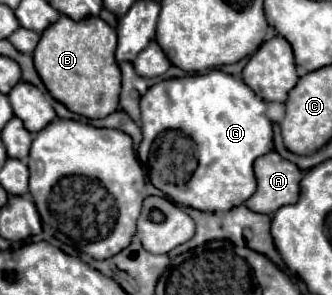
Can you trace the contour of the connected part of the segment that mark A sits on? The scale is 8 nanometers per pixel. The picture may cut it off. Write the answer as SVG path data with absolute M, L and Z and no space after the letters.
M270 151L254 161L254 175L258 189L244 203L250 211L272 215L280 207L298 201L302 171L288 159L282 159L276 151Z

